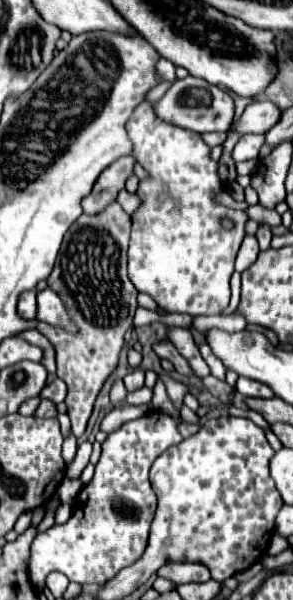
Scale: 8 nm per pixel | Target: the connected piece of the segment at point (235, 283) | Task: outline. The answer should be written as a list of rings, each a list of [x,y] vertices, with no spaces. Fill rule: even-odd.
[[[234,272],[231,280],[230,280],[230,287],[231,287],[231,298],[228,306],[223,311],[222,315],[228,315],[236,310],[240,303],[241,298],[241,274],[239,272]]]

